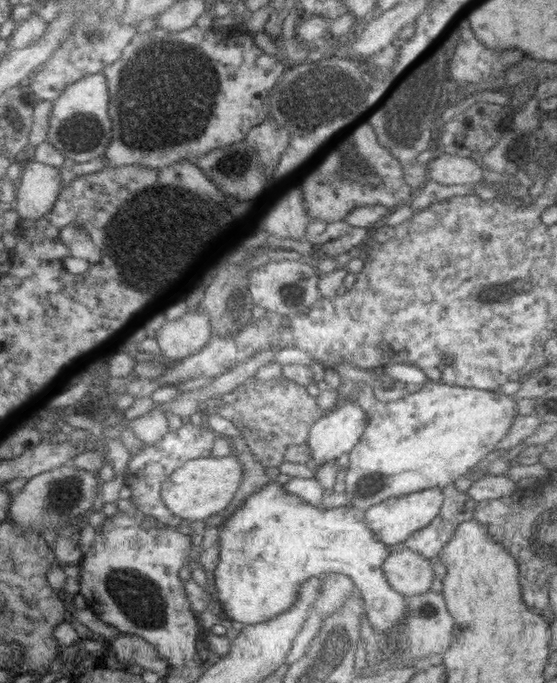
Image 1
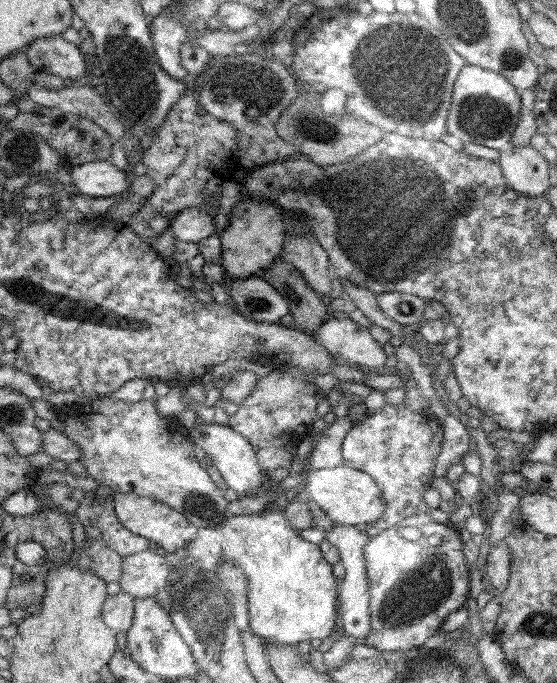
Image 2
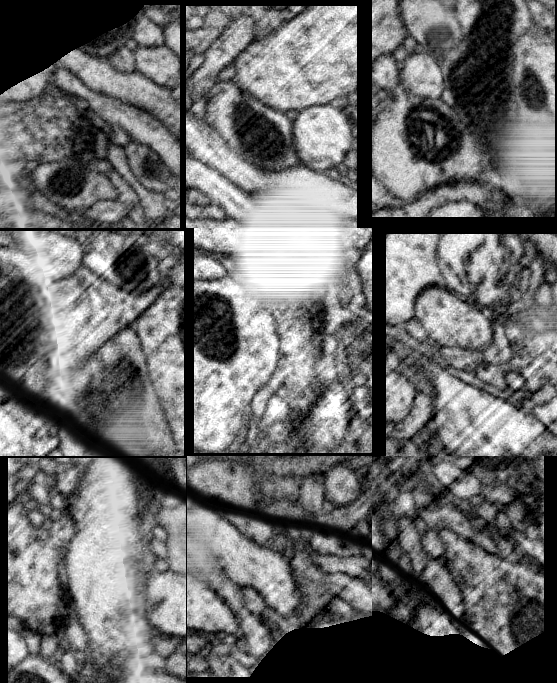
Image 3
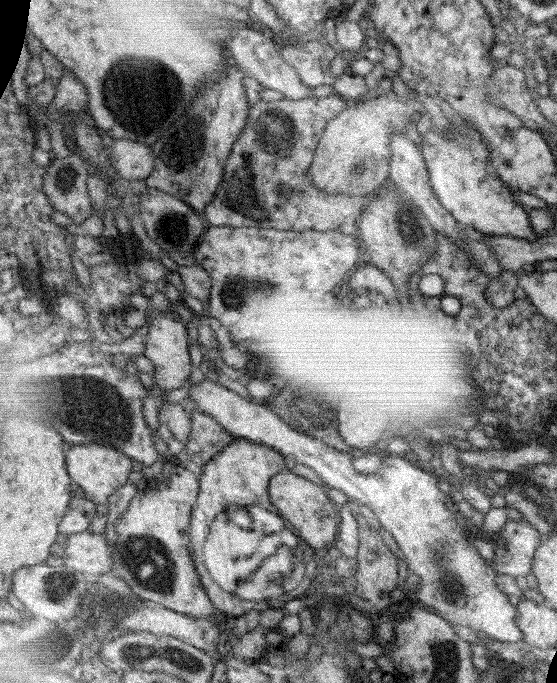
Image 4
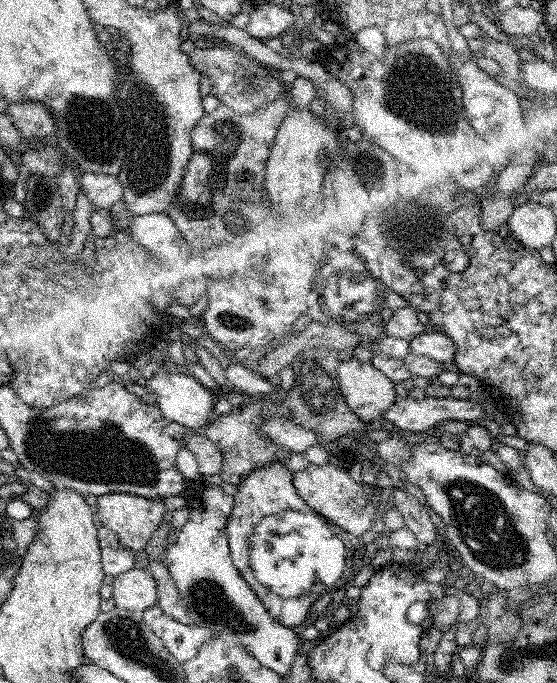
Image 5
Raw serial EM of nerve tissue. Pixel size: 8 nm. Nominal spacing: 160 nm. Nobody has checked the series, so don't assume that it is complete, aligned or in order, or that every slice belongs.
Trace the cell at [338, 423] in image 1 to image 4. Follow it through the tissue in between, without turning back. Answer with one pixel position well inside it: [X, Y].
[166, 348]

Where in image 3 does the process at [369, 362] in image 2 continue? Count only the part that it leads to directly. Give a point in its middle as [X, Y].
[394, 395]

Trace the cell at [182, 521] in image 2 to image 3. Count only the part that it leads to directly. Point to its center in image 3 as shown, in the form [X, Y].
[322, 136]

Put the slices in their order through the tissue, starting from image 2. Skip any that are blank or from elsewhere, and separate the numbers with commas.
2, 1, 5, 4, 3

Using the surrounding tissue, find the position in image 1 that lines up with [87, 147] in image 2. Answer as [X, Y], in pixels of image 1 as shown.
[459, 135]

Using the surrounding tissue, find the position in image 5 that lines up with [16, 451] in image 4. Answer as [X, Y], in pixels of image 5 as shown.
[41, 509]

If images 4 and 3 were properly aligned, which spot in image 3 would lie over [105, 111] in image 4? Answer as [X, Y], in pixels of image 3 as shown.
[2, 265]

